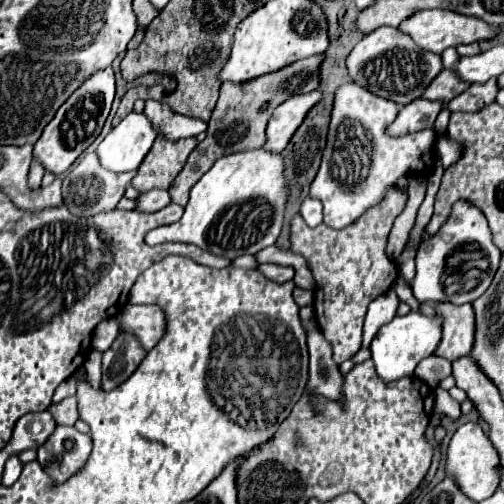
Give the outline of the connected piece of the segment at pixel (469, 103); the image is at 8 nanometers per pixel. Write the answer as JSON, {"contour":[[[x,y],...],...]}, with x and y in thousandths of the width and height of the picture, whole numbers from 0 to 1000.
{"contour":[[[984,153],[964,161],[960,169],[937,165],[921,185],[913,185],[909,192],[901,192],[889,204],[889,216],[893,220],[944,220],[944,216],[956,216],[960,208],[972,208],[984,196],[988,181],[992,181],[992,173],[988,173]]]}

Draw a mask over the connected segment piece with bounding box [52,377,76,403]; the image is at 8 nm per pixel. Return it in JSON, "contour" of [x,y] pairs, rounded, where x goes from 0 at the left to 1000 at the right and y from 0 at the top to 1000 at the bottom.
{"contour":[[[139,748],[125,756],[111,772],[103,800],[119,798],[123,792],[145,786],[151,778],[151,756],[145,748]]]}

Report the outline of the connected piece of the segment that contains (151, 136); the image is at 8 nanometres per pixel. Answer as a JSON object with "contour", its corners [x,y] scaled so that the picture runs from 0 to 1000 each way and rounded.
{"contour":[[[258,224],[202,276],[190,296],[194,319],[222,343],[270,339],[310,272],[313,264],[282,224]]]}

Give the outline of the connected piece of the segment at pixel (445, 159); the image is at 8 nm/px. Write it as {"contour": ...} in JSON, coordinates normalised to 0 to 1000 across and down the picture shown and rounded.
{"contour":[[[877,268],[873,280],[869,280],[869,304],[873,304],[881,335],[885,335],[885,331],[893,331],[897,323],[909,319],[909,312],[917,308],[917,288],[909,288],[909,284],[893,280],[885,268]]]}

